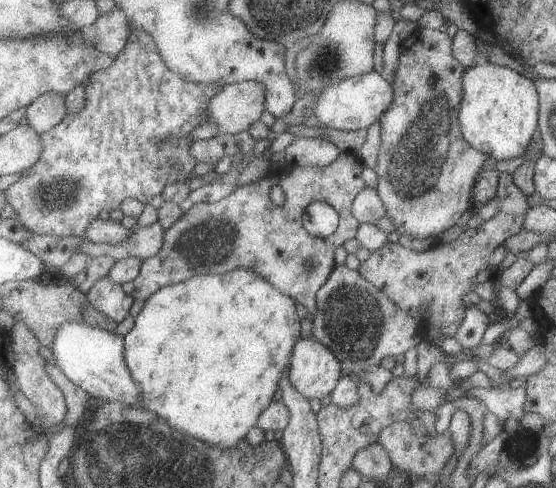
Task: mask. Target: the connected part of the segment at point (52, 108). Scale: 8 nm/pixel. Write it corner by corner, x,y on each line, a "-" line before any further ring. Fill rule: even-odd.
53,92
41,95
28,106
28,124
41,135
59,126
70,113
64,94

